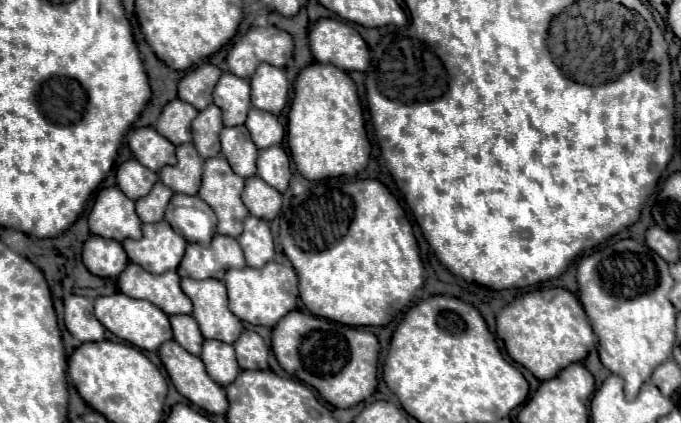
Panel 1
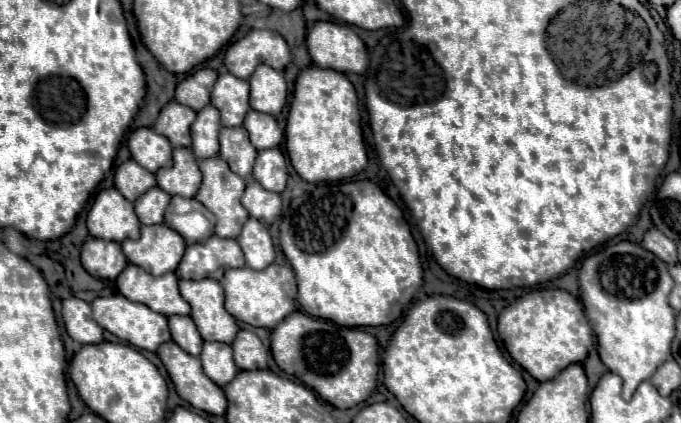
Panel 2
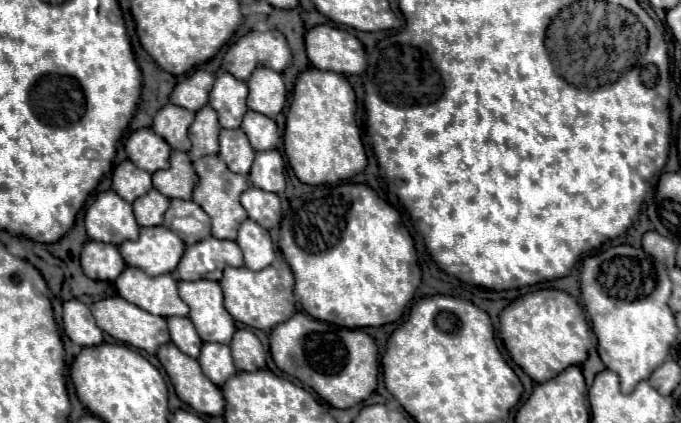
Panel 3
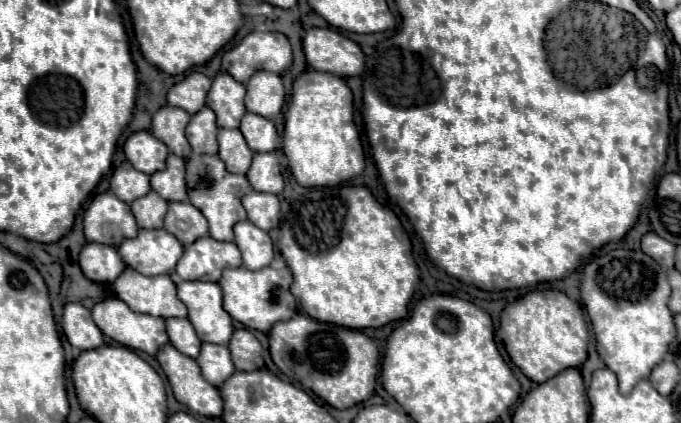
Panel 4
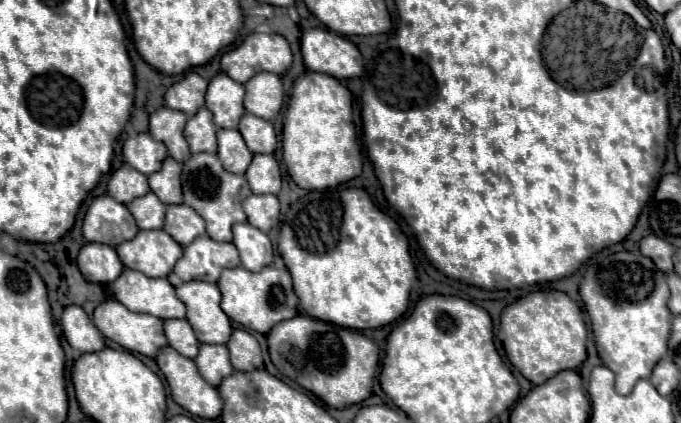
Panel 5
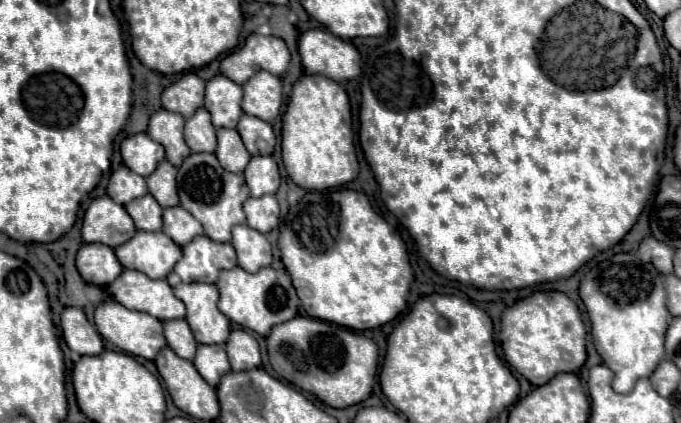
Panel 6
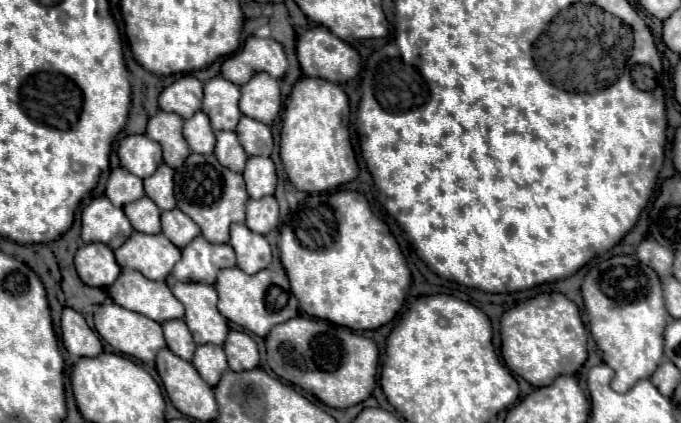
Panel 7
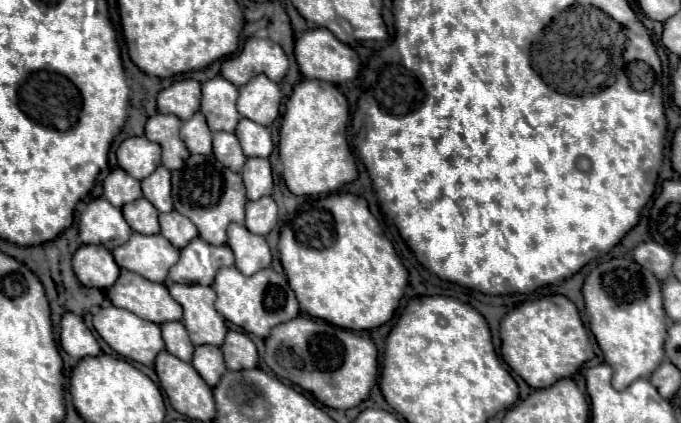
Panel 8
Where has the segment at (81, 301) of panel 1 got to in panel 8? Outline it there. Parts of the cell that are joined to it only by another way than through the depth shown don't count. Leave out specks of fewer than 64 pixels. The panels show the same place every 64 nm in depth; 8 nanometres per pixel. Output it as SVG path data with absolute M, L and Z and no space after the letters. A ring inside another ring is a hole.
M66 312L62 316L62 332L60 332L60 346L72 356L72 358L86 358L86 356L98 356L100 346L92 332L86 328L84 320L72 312Z

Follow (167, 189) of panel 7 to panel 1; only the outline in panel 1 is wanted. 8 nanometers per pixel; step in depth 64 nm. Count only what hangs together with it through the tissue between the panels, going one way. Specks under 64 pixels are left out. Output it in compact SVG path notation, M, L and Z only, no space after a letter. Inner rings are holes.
M182 144L176 148L176 164L164 166L158 176L164 186L172 192L194 196L202 180L202 158L198 156L194 144Z

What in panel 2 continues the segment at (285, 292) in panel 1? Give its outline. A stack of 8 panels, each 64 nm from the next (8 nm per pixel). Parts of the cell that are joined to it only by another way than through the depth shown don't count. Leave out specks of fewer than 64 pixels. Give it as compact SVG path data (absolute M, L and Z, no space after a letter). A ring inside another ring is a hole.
M270 264L264 270L228 268L222 278L226 292L226 310L240 322L256 328L274 328L296 310L296 278L288 264Z

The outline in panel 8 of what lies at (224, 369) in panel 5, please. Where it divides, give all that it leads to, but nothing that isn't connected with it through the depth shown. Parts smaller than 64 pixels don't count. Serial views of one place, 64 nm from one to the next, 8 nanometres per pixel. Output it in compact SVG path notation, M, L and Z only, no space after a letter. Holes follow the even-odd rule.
M208 344L196 346L192 366L198 370L198 374L208 386L216 386L222 374L226 372L226 364L224 364L224 358L220 356L220 348L208 346Z

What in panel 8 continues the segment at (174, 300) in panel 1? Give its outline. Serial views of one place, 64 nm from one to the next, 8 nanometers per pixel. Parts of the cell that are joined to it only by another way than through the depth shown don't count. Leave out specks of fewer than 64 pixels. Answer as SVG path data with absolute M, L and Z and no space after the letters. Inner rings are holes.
M128 270L120 272L120 278L106 290L106 296L114 306L130 310L154 324L174 322L182 316L180 304L168 296L168 288L164 284L154 284Z

